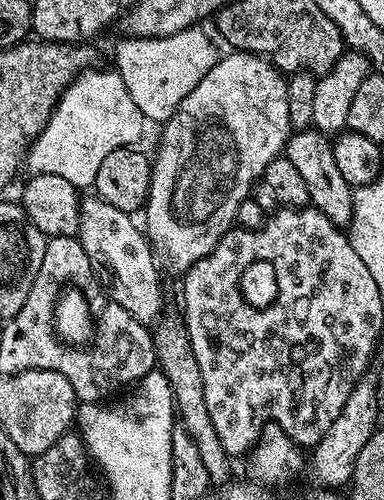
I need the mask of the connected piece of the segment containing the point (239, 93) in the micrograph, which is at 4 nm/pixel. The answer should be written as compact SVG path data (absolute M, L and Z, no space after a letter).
M231 50L229 54L223 54L218 63L212 65L212 69L208 69L208 73L204 73L200 85L196 85L196 89L192 89L192 93L188 93L188 97L184 97L184 101L180 101L176 113L172 113L172 117L167 119L161 128L161 131L163 130L162 140L158 143L158 152L153 152L152 155L152 166L149 168L150 192L144 208L144 216L146 215L144 230L151 247L160 256L161 262L163 264L166 262L172 270L178 271L177 273L185 273L193 263L205 257L217 245L220 237L224 237L224 233L235 226L238 208L245 199L251 198L250 186L254 182L257 184L261 180L262 174L265 173L266 166L283 154L286 141L292 134L291 128L286 126L289 124L289 89L283 72L279 71L269 59L263 59L261 55L252 55L248 51L235 50Z

